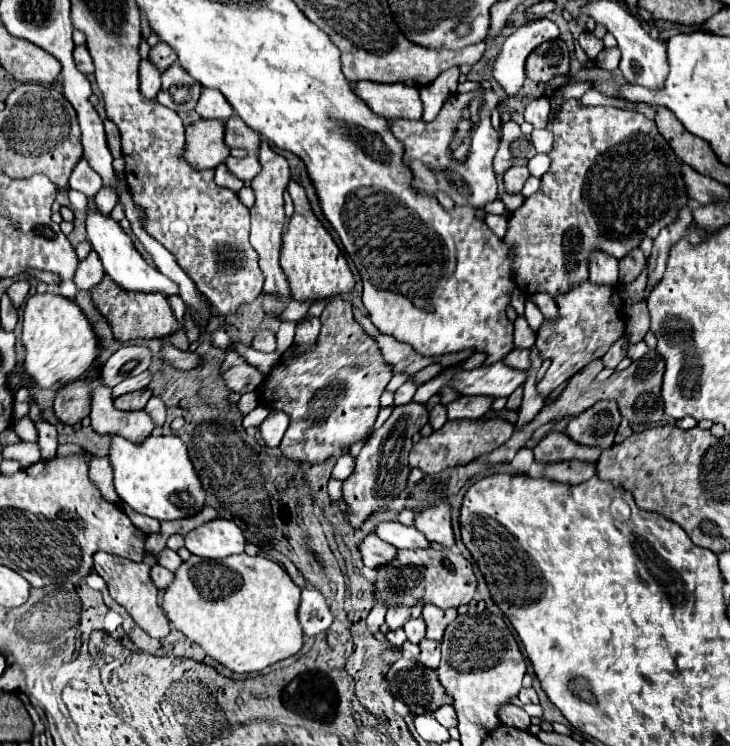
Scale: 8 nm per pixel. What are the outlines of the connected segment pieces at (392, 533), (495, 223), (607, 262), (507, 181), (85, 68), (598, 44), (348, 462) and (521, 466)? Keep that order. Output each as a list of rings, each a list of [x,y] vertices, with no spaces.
[[[384,522],[376,528],[376,536],[398,546],[398,548],[430,548],[430,542],[414,526],[404,526],[400,522]]]
[[[487,214],[485,217],[485,222],[487,226],[499,237],[504,238],[506,231],[507,231],[507,225],[508,225],[508,219],[504,216],[500,215],[494,215],[494,214]]]
[[[592,252],[588,258],[590,280],[596,284],[616,284],[618,282],[618,260],[606,252]]]
[[[514,166],[504,172],[504,186],[508,194],[516,194],[522,190],[524,182],[530,178],[530,170],[526,166]]]
[[[86,44],[74,48],[74,62],[76,62],[76,68],[78,68],[82,74],[88,76],[88,74],[94,72],[94,64],[92,64],[92,58],[90,58],[90,52],[88,52]]]
[[[581,33],[578,37],[581,48],[590,59],[596,59],[598,54],[604,49],[602,40],[597,39],[593,33]]]
[[[344,452],[344,454],[338,458],[332,476],[338,478],[338,480],[346,480],[346,478],[352,474],[352,470],[354,470],[354,462],[356,462],[356,458],[354,458],[350,452]]]
[[[520,448],[518,454],[514,456],[514,460],[512,460],[510,464],[512,464],[514,470],[518,470],[520,474],[526,474],[528,468],[532,466],[532,462],[534,462],[534,454],[532,454],[532,450],[530,450],[530,448]]]

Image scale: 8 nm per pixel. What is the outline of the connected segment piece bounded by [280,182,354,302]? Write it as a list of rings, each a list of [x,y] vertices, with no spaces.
[[[290,182],[288,192],[294,200],[294,214],[282,238],[280,264],[284,274],[288,276],[292,298],[298,302],[316,302],[316,300],[328,300],[340,294],[348,294],[354,288],[354,276],[348,268],[344,254],[336,246],[328,230],[314,216],[304,188],[298,186],[296,182]]]

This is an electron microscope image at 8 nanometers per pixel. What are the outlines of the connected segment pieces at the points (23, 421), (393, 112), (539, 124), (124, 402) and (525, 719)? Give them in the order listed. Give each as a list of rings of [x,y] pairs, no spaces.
[[[28,416],[14,420],[10,424],[10,430],[14,430],[20,436],[20,440],[24,440],[24,442],[36,442],[38,440],[36,428],[34,428],[34,424],[32,424],[32,420]]]
[[[358,82],[354,92],[380,116],[386,118],[422,118],[422,100],[420,92],[414,86],[406,84],[374,84]]]
[[[546,97],[532,100],[523,113],[525,121],[531,123],[535,129],[543,129],[548,122],[550,113],[550,100]]]
[[[142,388],[142,390],[136,390],[136,392],[130,392],[130,394],[124,394],[120,398],[114,400],[114,406],[118,410],[126,410],[126,412],[134,412],[134,410],[142,410],[146,406],[146,402],[150,400],[152,392],[148,388]]]
[[[512,704],[502,706],[502,710],[498,712],[498,718],[500,718],[502,724],[514,726],[514,728],[520,728],[520,730],[526,730],[530,726],[530,716],[522,708],[512,706]]]

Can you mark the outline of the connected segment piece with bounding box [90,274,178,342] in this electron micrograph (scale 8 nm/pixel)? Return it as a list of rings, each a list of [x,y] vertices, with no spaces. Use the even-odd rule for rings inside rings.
[[[102,278],[102,282],[94,288],[90,288],[92,302],[100,310],[100,314],[106,318],[106,322],[112,328],[112,334],[120,342],[136,340],[136,338],[152,338],[152,332],[164,332],[162,336],[170,336],[178,330],[178,322],[172,314],[172,308],[164,294],[126,294],[126,290],[118,290],[110,278]]]

